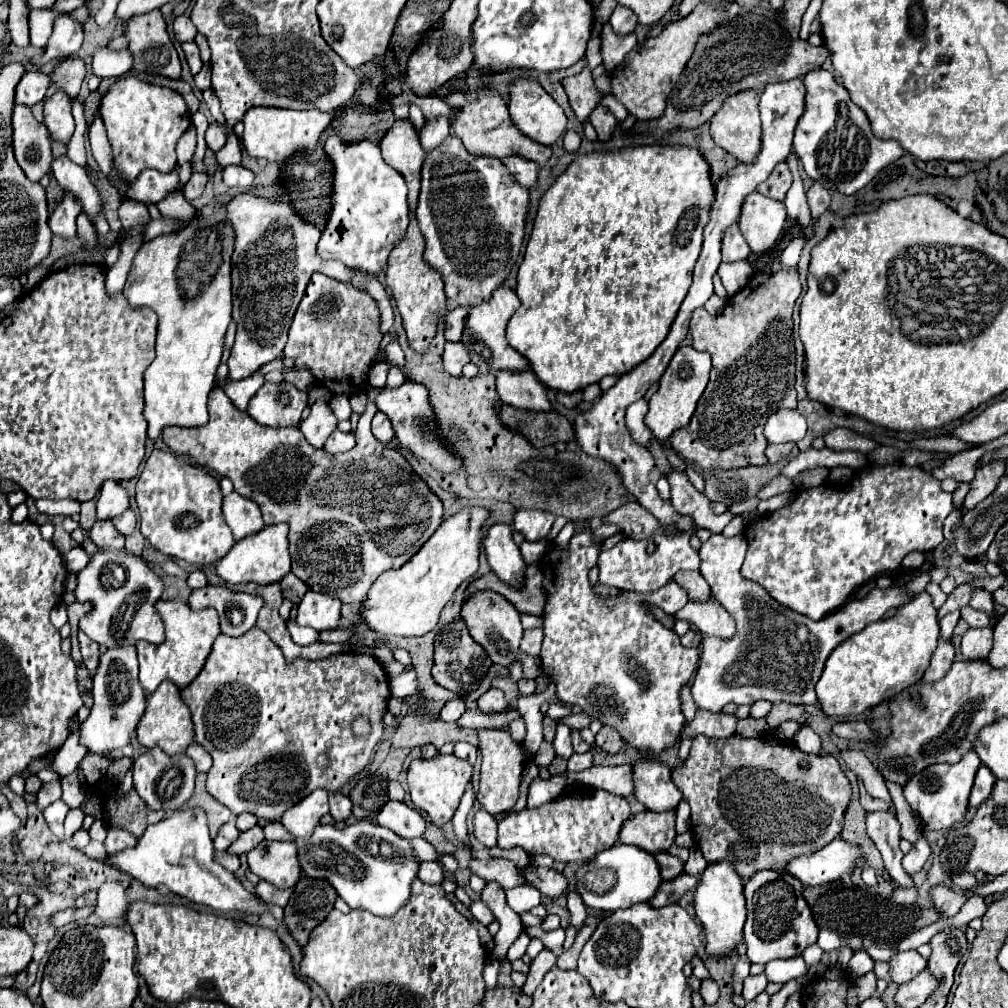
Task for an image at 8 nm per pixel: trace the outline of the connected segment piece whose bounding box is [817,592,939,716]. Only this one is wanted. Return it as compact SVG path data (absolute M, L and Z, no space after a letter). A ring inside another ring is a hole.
M921 592L911 602L903 604L895 616L871 622L865 630L849 636L831 652L823 676L817 682L821 710L827 716L857 716L913 686L923 678L937 648L937 640L937 610L931 604L931 596Z

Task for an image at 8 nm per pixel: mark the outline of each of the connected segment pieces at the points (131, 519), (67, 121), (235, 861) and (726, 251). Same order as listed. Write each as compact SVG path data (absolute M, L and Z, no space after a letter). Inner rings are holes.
M125 510L121 516L113 518L113 524L123 536L131 536L137 526L137 514L133 510Z
M57 90L51 98L45 98L45 126L53 140L69 142L75 124L71 116L71 104L73 100L67 96L67 92Z
M225 852L225 854L219 856L219 864L223 868L227 868L229 872L237 872L237 868L239 868L239 856L231 854L231 852Z
M733 224L727 228L727 234L723 234L723 244L721 244L721 256L723 262L737 262L737 260L747 260L749 256L749 244L743 238L739 224Z

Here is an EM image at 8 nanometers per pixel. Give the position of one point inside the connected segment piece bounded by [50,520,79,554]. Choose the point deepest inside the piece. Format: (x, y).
(61, 538)

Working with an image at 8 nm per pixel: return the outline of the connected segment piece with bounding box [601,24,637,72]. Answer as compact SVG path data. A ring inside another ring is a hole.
M605 24L601 32L601 54L603 54L603 62L607 64L607 72L613 66L621 64L627 52L635 48L635 44L637 44L637 38L633 32L621 36L621 34L615 34L609 24Z

